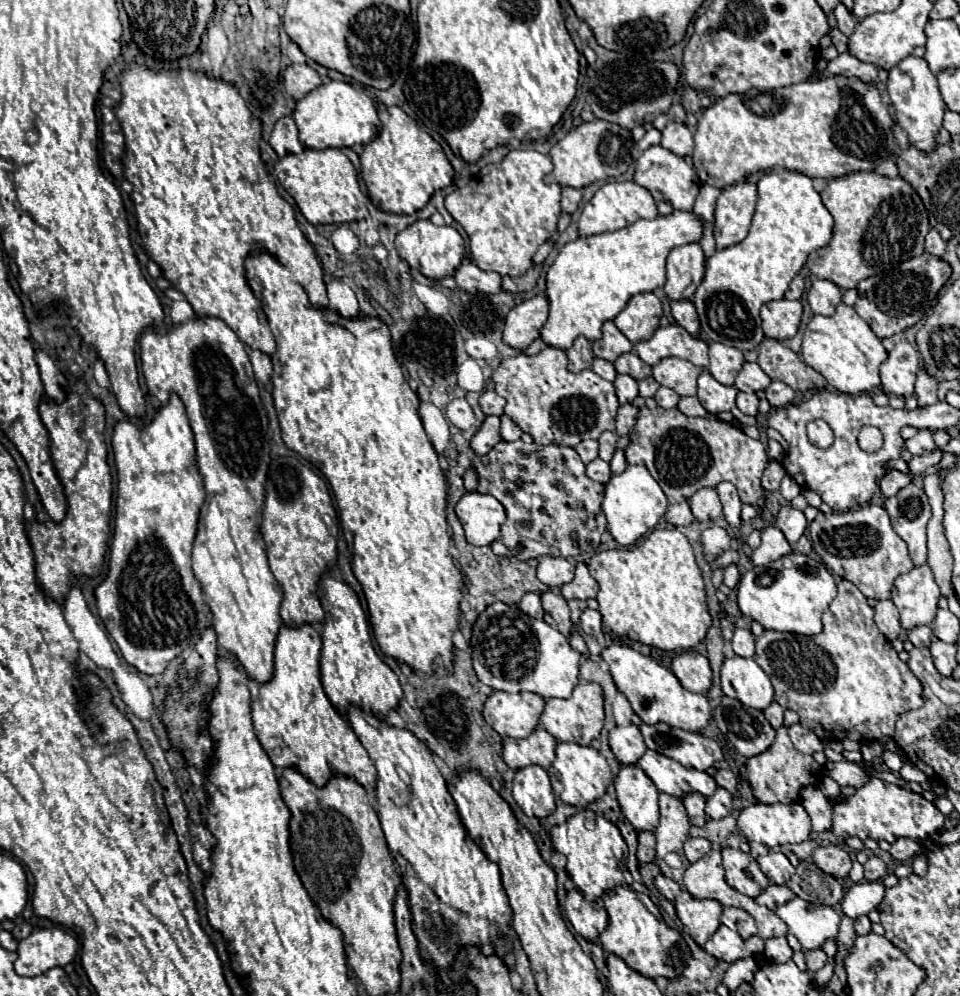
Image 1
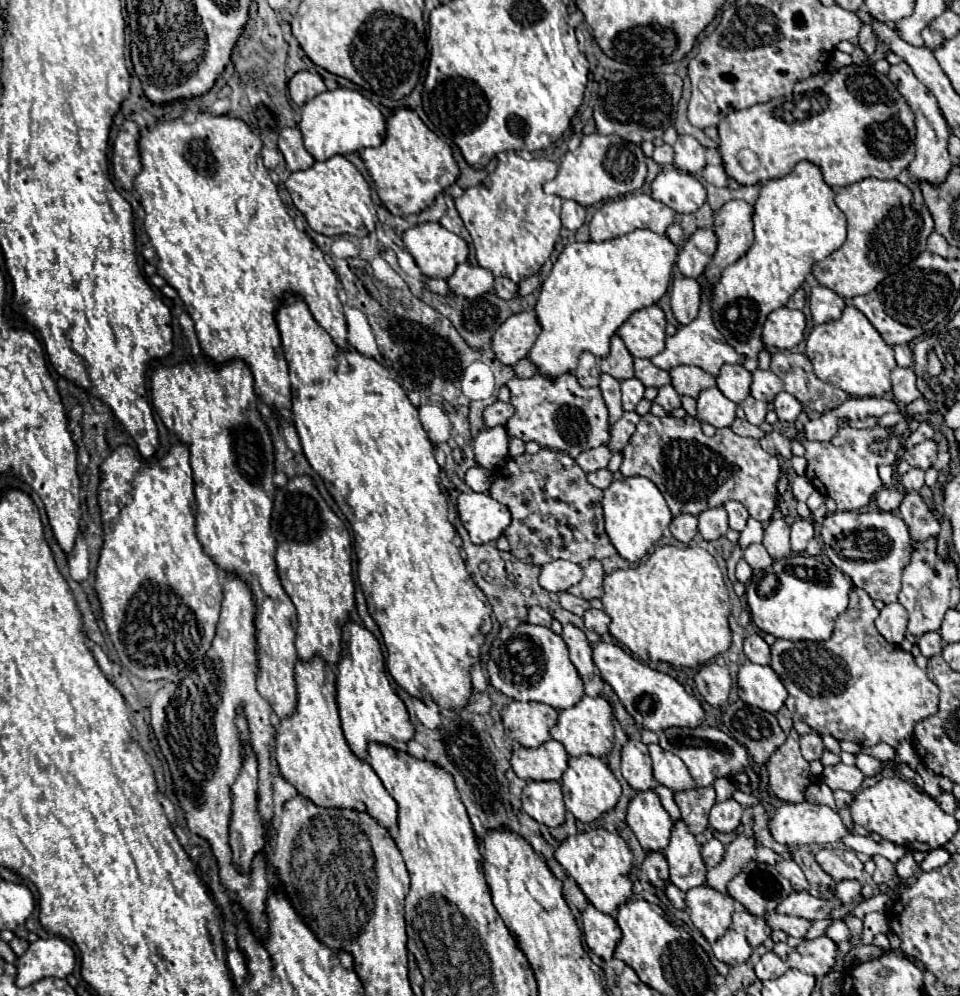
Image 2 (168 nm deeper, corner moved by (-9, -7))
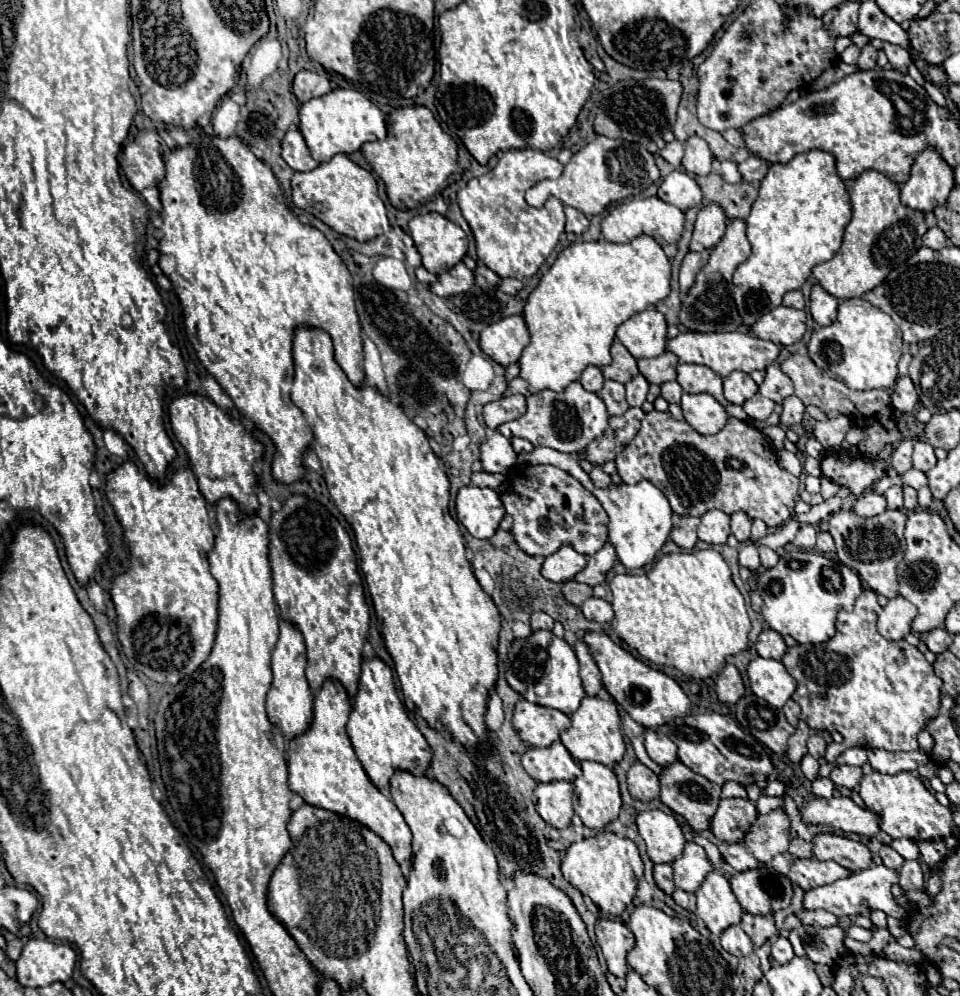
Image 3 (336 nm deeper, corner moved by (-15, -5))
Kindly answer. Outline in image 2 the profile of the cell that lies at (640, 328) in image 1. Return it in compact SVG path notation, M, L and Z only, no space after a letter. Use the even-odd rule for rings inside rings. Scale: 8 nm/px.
M658 305L644 307L630 315L618 329L620 339L626 343L634 357L654 357L664 351L666 317Z

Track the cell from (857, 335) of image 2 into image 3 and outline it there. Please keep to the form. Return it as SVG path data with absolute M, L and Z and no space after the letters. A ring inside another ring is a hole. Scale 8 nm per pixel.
M856 297L838 301L838 317L828 327L818 327L808 341L808 357L850 389L892 389L896 383L896 363L902 355L902 333L884 311Z

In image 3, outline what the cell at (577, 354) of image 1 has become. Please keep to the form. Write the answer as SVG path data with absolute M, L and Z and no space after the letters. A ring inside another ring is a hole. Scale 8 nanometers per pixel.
M594 365L586 367L582 377L580 377L580 385L590 393L600 393L600 389L604 385L604 377L602 377L600 367L594 367Z

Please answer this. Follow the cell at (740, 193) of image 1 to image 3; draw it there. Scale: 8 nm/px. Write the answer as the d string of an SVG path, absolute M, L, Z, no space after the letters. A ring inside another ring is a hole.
M732 219L726 227L722 241L710 253L708 263L696 275L694 285L688 289L686 297L682 297L682 309L678 319L686 327L686 331L724 333L724 331L738 331L742 327L742 317L736 309L732 295L734 291L732 275L736 267L748 259L748 255L750 255L750 243L746 239L746 223L742 219Z

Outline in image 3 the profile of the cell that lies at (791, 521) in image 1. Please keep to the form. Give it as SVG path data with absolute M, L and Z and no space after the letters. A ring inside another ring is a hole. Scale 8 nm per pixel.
M808 523L800 525L800 529L798 529L798 533L796 533L792 543L796 547L800 547L800 549L812 549L814 543L816 543L816 527L808 525Z

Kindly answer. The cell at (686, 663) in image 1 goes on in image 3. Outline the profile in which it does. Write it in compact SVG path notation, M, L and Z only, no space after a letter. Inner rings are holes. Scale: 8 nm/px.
M726 663L716 677L716 695L724 703L738 703L738 699L744 695L744 681L732 663Z

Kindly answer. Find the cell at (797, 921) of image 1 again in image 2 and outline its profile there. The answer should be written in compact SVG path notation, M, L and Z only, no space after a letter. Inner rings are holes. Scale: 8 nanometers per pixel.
M832 919L830 925L828 925L828 929L824 931L824 935L828 939L832 939L834 943L840 943L840 941L848 941L850 939L850 931L848 931L846 923L840 921L840 919Z

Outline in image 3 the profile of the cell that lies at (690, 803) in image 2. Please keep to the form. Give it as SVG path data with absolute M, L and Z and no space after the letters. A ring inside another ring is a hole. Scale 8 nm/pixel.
M674 761L668 767L662 767L662 775L660 775L660 801L670 807L676 815L684 817L684 821L696 831L704 831L710 827L710 819L716 813L718 801L720 801L720 785L708 781L706 777L694 773L692 769L688 769L682 761Z

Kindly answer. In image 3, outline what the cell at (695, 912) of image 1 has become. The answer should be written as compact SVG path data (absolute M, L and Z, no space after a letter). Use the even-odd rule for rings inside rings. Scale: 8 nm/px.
M716 871L708 873L696 891L696 915L706 923L706 927L720 935L726 927L740 923L742 913L744 911L734 897L728 879Z

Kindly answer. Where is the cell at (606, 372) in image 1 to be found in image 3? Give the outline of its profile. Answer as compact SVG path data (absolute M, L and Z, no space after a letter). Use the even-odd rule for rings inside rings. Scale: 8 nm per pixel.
M604 381L604 389L602 389L600 397L608 409L608 415L620 415L628 409L624 385L618 381Z

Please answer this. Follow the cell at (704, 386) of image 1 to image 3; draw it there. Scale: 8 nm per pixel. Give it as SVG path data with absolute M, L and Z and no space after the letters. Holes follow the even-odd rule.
M684 393L680 407L684 421L700 435L718 433L724 427L724 421L728 421L728 413L724 411L724 407L714 397L708 397L708 393Z

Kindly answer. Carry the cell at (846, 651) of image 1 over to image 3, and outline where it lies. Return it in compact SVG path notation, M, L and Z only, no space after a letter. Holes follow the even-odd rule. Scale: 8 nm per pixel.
M866 589L854 611L840 611L836 621L836 635L824 645L798 645L790 647L782 659L788 673L796 679L796 691L792 699L802 707L802 719L814 731L838 731L844 741L838 747L840 753L850 747L880 747L886 751L916 751L918 749L918 733L926 729L926 725L936 717L940 707L940 687L942 681L934 675L932 665L924 659L924 655L906 641L888 641L876 629L876 613L882 607L876 601L876 593Z

